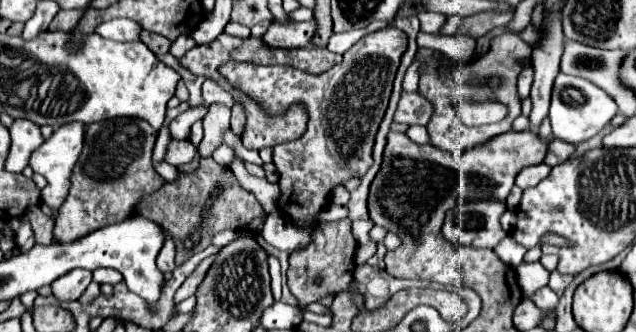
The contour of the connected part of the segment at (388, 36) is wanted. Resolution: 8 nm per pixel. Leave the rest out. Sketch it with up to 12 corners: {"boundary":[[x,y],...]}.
{"boundary":[[363,35],[321,75],[229,61],[269,115],[305,103],[273,147],[279,209],[307,227],[363,177],[407,49]]}

